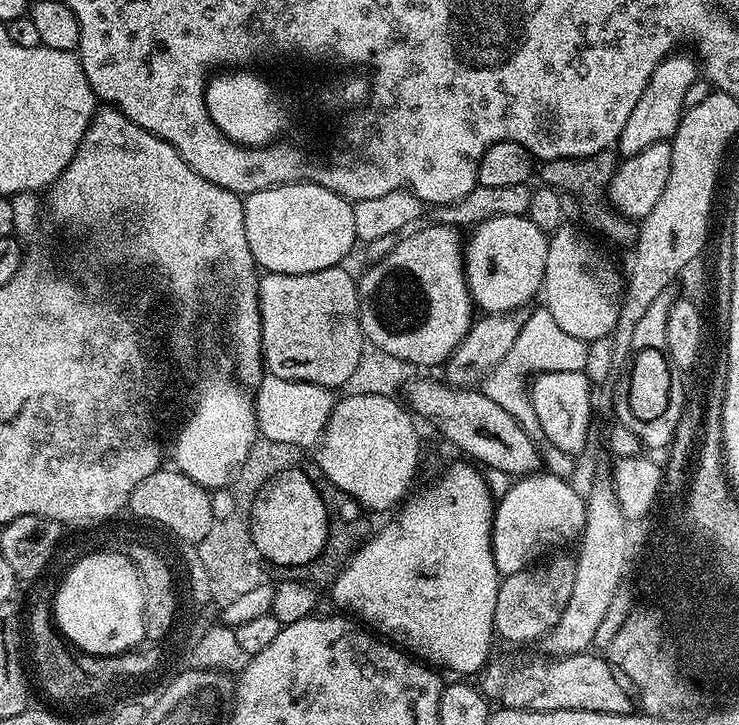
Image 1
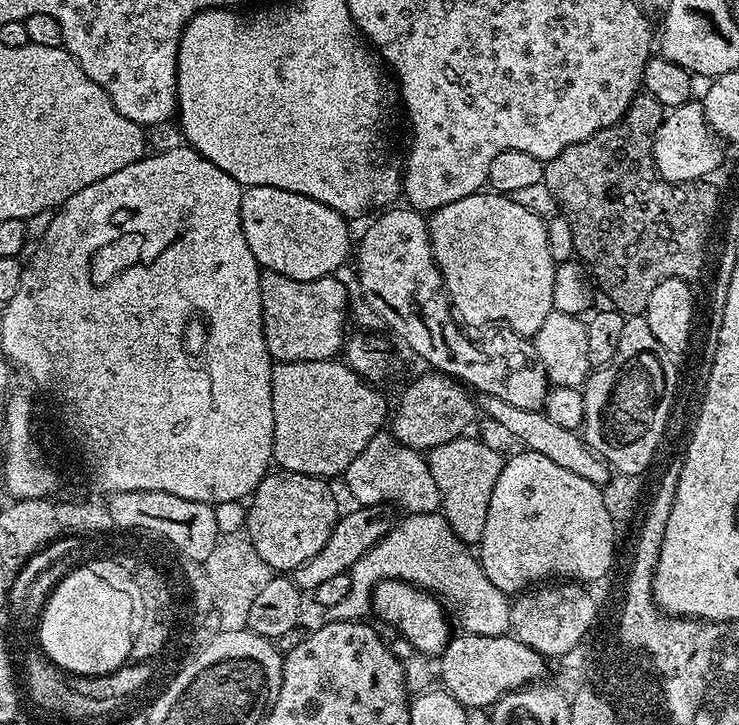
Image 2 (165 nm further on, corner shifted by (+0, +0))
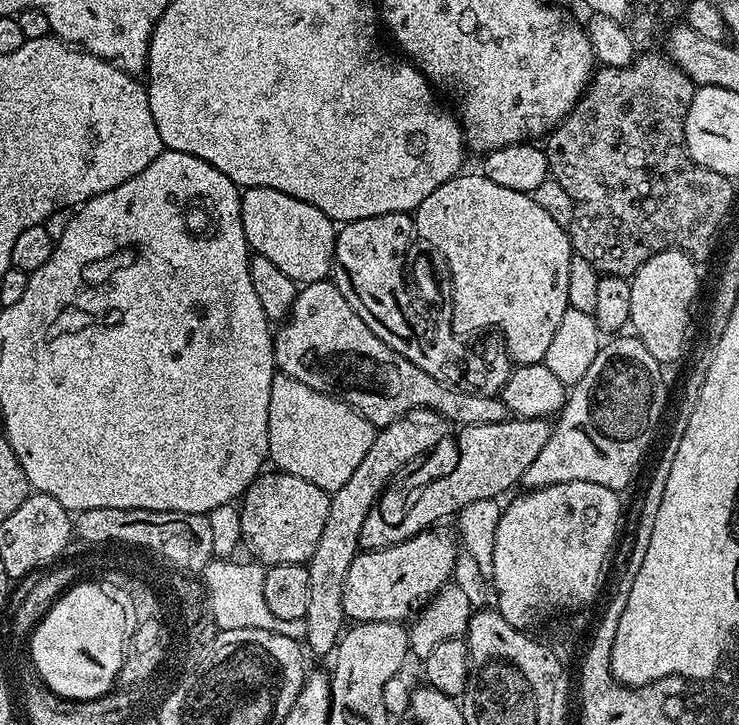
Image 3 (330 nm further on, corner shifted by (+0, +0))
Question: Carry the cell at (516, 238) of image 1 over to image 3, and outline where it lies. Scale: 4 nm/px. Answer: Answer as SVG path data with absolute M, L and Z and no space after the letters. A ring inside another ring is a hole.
M461 174L455 176L453 180L447 180L442 186L438 186L438 190L430 194L430 198L426 198L416 207L414 232L419 239L431 242L433 246L443 249L443 253L450 261L450 270L454 273L454 278L450 281L450 319L454 322L456 333L465 334L464 332L472 332L475 328L497 328L504 335L503 347L507 348L508 355L517 365L541 363L544 360L546 349L550 347L550 342L554 339L554 330L558 330L558 322L562 322L562 314L566 314L569 308L570 262L574 253L572 237L566 229L558 226L558 222L554 222L554 218L550 218L550 214L546 214L546 210L542 210L542 206L538 206L538 202L534 202L529 193L506 190L506 186L498 186L498 182L490 182L490 178L486 178L483 174L476 174L476 176Z

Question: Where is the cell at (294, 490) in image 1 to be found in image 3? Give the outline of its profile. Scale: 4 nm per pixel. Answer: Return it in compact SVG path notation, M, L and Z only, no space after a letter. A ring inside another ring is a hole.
M279 470L265 471L256 477L254 483L244 491L242 503L239 505L242 518L242 541L253 552L261 565L302 564L307 565L318 546L318 538L322 538L322 526L326 526L329 493L323 492L314 482L306 482L306 478L298 478L294 474L286 474Z

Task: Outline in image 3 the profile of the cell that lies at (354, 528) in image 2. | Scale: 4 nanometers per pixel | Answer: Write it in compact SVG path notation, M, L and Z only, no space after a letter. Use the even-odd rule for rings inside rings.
M505 418L502 422L494 422L486 426L461 427L460 441L456 444L456 465L449 470L445 476L437 480L428 480L408 501L404 504L404 491L408 484L403 475L397 474L388 481L379 498L370 506L370 514L362 521L362 532L360 534L360 546L364 550L382 550L390 546L398 546L410 538L414 538L420 532L427 532L429 528L444 522L447 516L455 517L464 507L472 502L482 502L484 499L495 500L502 497L507 488L519 485L523 481L530 462L534 462L537 454L542 454L542 446L546 446L546 438L550 431L547 419L521 420L519 418Z

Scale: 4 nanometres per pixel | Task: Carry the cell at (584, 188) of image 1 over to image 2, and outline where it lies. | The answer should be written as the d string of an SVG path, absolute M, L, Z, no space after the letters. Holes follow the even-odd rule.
M638 94L632 105L610 126L590 134L574 146L566 146L562 154L544 165L543 184L554 194L559 215L570 222L570 234L574 234L574 253L587 275L600 287L611 307L623 316L643 316L650 302L650 294L658 282L678 278L696 282L705 275L700 269L701 249L712 222L716 196L712 188L683 190L680 184L663 180L656 171L652 157L654 134L663 122L666 109L649 94Z

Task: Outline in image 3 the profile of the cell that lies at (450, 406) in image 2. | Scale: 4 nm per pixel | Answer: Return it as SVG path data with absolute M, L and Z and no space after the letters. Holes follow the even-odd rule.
M415 408L402 418L390 422L379 429L374 438L374 446L358 462L350 479L342 482L337 492L331 493L326 514L326 526L322 526L322 538L306 567L310 574L310 602L306 606L304 620L308 630L305 641L309 653L324 656L333 651L340 643L340 637L346 628L346 617L342 610L342 586L346 582L346 570L354 562L357 552L361 551L360 534L362 521L370 514L370 506L379 498L388 481L403 473L411 460L427 454L436 448L448 436L449 421L429 408ZM312 651L312 652L311 652Z

